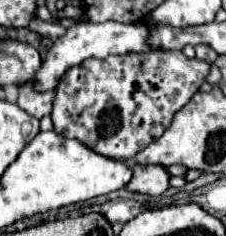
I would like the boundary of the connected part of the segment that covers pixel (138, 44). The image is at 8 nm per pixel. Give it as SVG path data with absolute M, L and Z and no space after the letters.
M75 22L71 28L67 28L65 36L57 38L53 48L49 50L47 58L43 60L41 68L35 72L33 82L35 88L45 92L53 90L67 68L81 64L85 58L105 58L111 54L129 54L129 52L151 52L153 46L149 40L149 26L147 24L121 24L121 22Z

